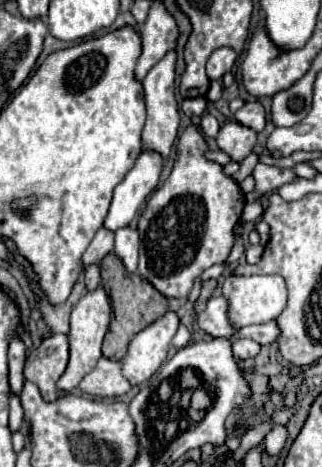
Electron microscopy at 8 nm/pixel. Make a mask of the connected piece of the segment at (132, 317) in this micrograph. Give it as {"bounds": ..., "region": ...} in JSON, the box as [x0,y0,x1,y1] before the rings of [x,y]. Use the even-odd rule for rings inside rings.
{"bounds":[100,254,168,360],"region":[[[112,254],[112,258],[104,258],[100,262],[100,276],[102,276],[102,286],[110,296],[110,304],[112,304],[112,312],[114,312],[110,330],[104,338],[102,354],[110,360],[122,360],[126,356],[126,348],[128,348],[128,342],[132,340],[132,336],[168,312],[168,300],[150,282],[144,282],[144,278],[140,280],[138,276],[128,274],[124,270],[124,266],[120,266],[120,260],[116,258],[116,254]]]}

